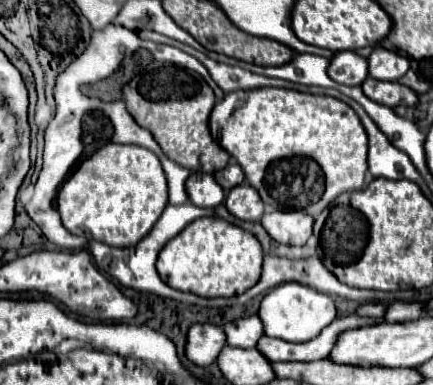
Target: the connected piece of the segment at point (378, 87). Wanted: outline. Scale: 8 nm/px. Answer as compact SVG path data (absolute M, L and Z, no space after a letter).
M367 77L361 87L369 99L387 107L417 105L417 93L397 81L377 81L373 77Z

